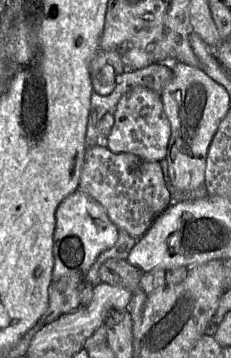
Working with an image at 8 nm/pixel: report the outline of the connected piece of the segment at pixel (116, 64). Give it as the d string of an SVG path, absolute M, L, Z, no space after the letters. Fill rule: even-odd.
M98 48L91 61L93 91L101 96L109 95L115 88L117 76L124 72L118 52Z

